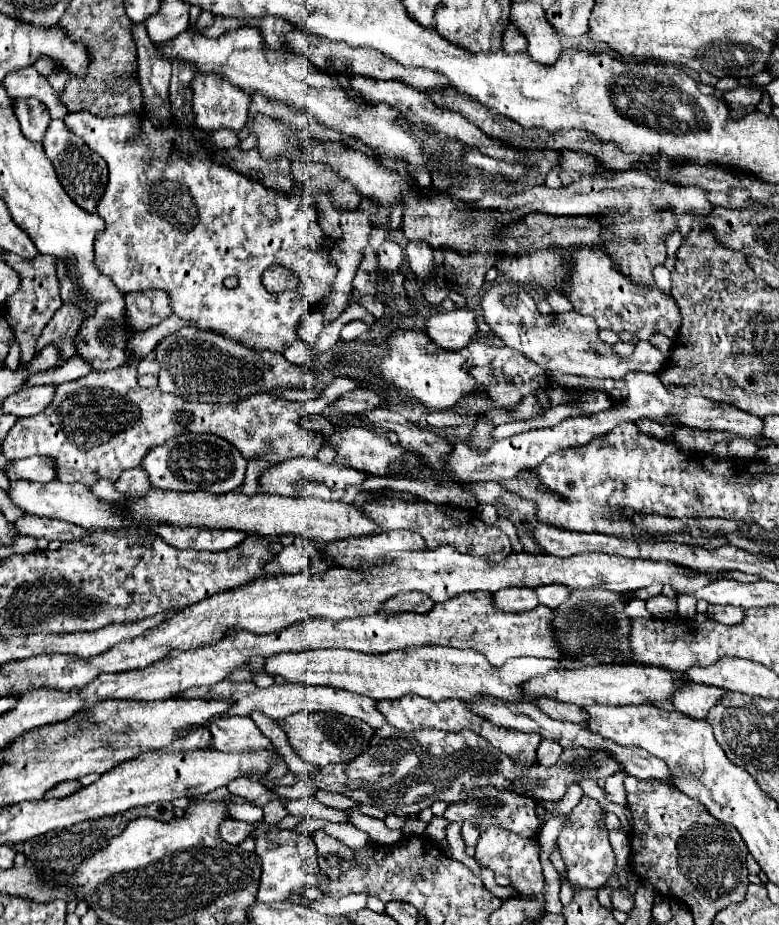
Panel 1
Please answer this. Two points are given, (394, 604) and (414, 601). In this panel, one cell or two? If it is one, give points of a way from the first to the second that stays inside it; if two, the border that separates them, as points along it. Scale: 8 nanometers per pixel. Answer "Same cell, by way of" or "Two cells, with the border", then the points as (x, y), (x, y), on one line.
Same cell, by way of (404, 598)

